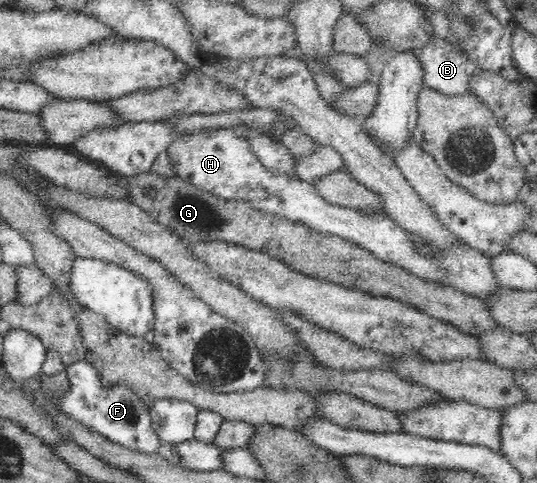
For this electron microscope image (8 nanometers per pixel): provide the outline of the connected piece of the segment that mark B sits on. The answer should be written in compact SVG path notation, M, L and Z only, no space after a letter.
M434 35L421 49L409 50L423 66L424 85L449 97L470 93L471 77L483 71L467 54L439 36Z

